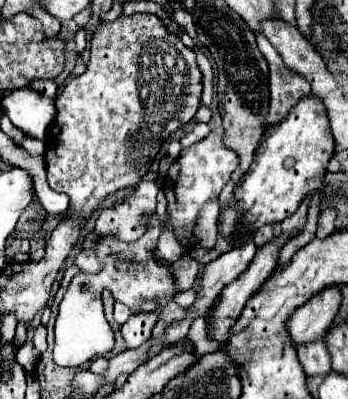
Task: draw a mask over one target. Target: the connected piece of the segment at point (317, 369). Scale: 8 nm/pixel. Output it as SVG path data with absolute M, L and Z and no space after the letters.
M323 340L297 346L297 354L307 376L325 376L331 372L331 358Z

